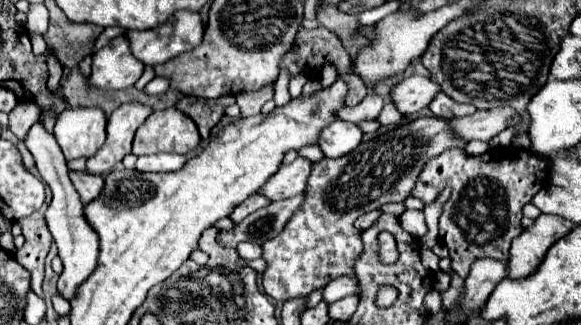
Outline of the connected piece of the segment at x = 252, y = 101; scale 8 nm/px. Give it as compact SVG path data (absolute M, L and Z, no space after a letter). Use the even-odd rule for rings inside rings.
M271 85L265 89L259 89L255 93L239 93L237 105L241 107L241 115L249 117L249 115L257 115L261 111L261 105L269 99L273 99L273 87Z

